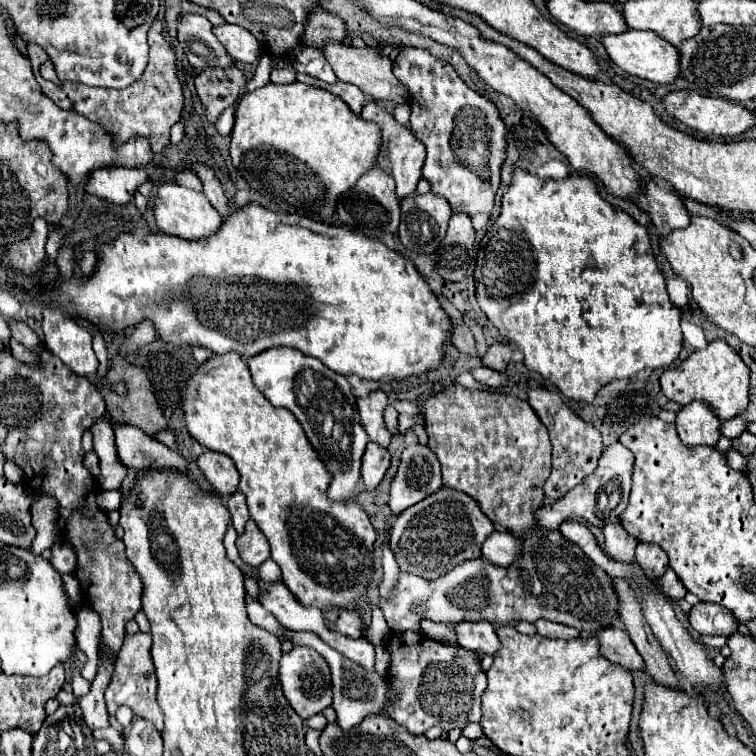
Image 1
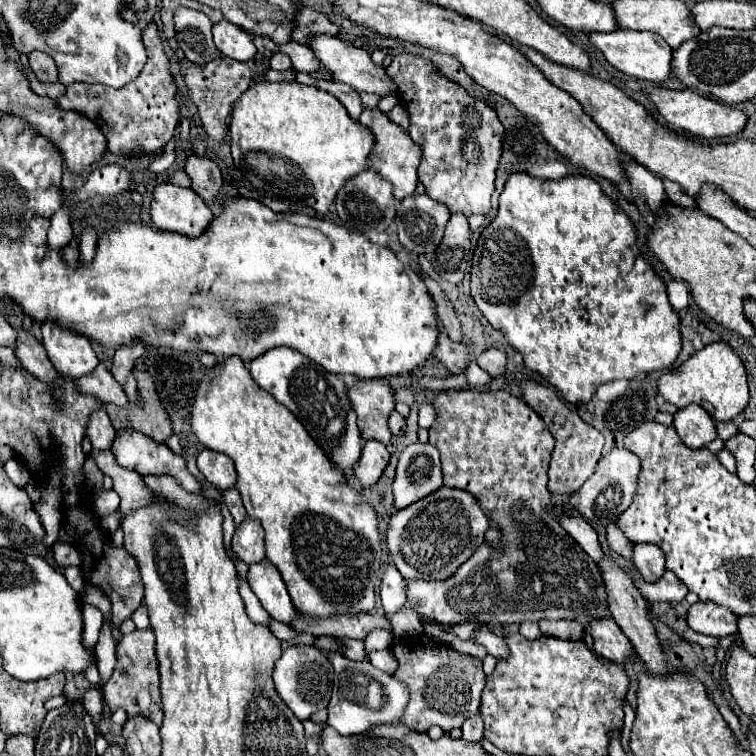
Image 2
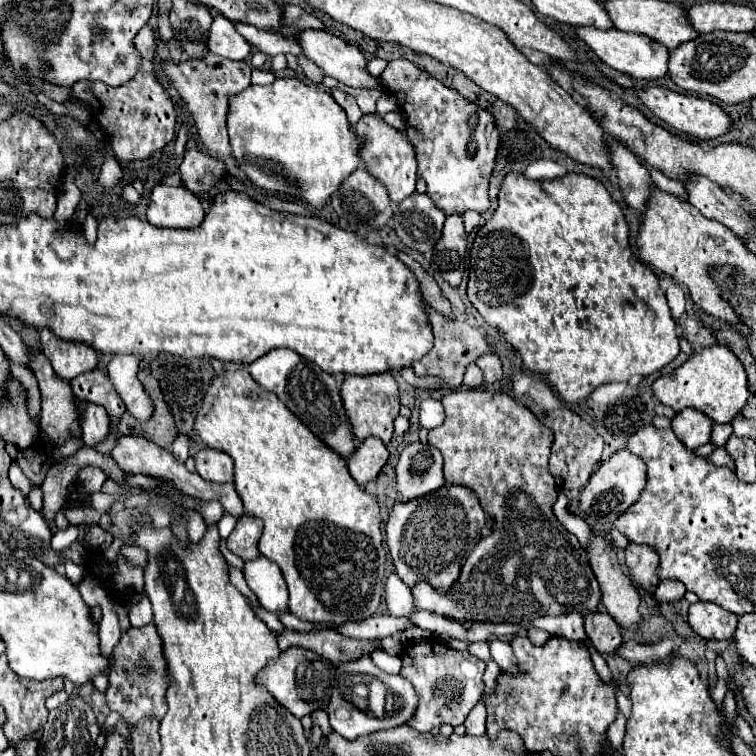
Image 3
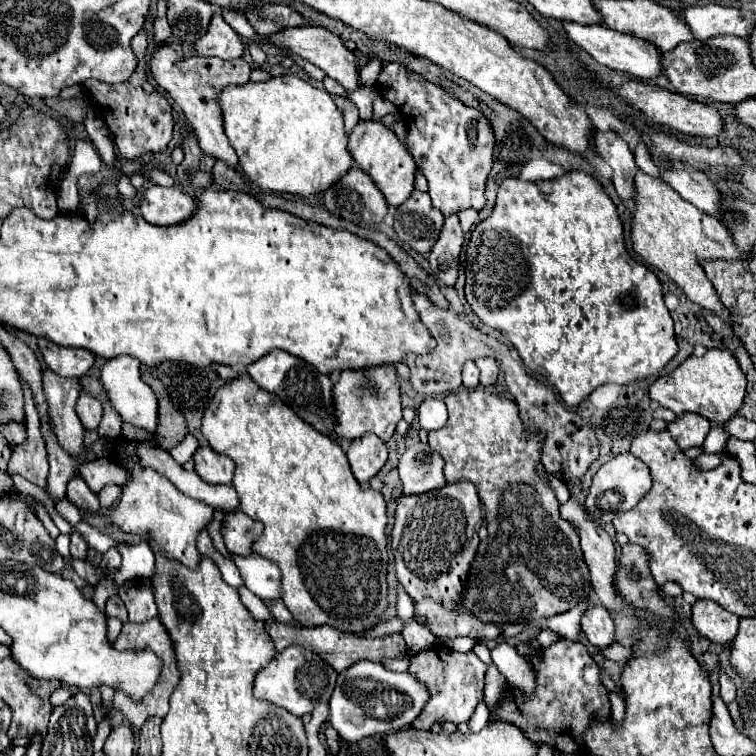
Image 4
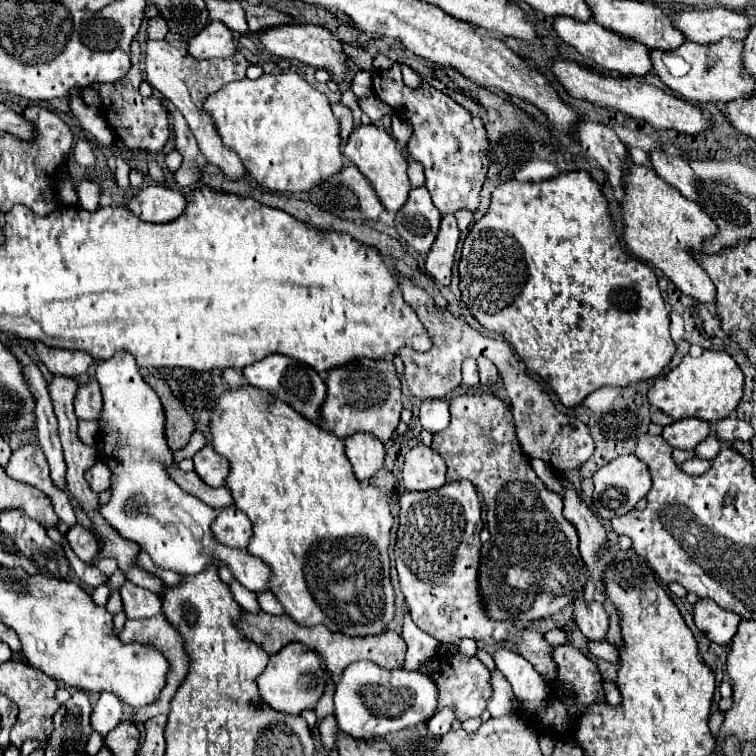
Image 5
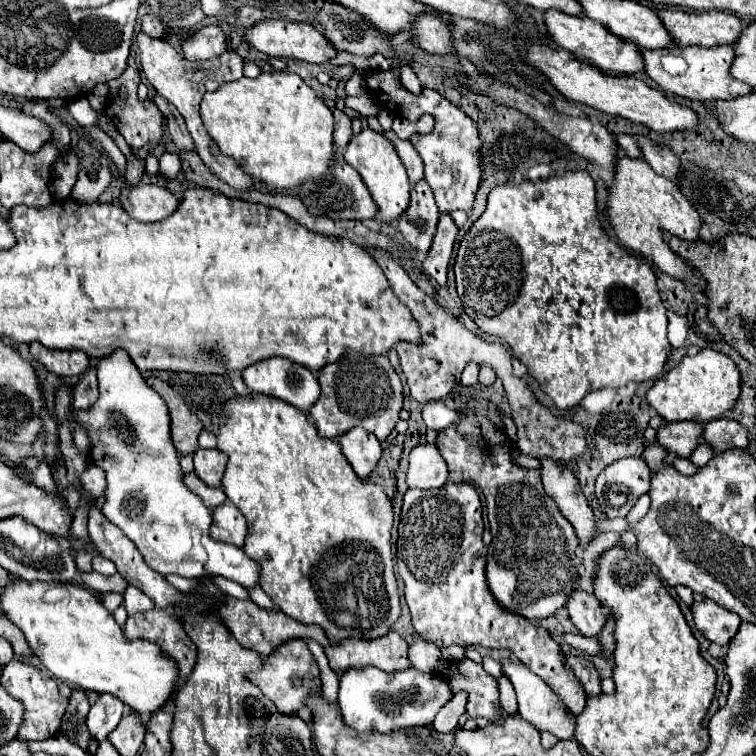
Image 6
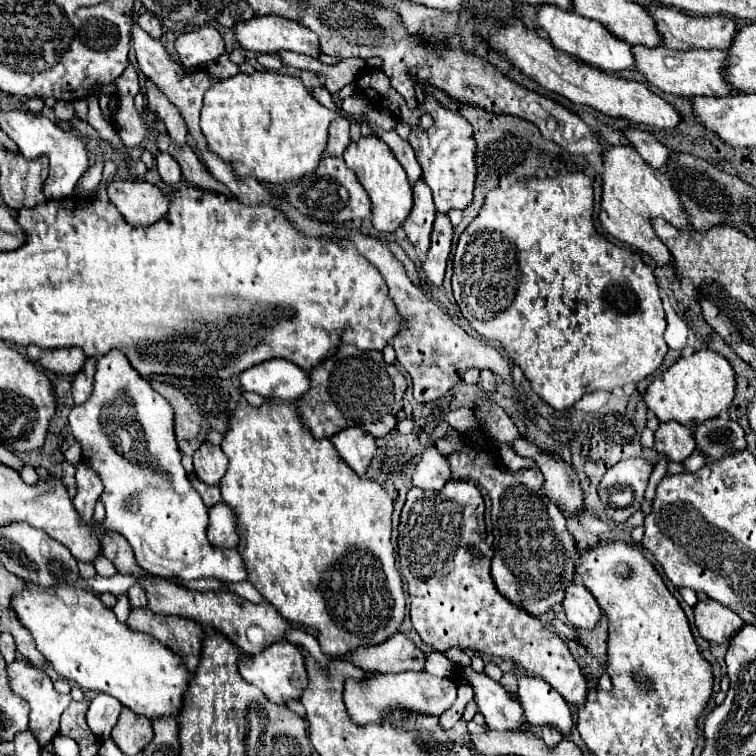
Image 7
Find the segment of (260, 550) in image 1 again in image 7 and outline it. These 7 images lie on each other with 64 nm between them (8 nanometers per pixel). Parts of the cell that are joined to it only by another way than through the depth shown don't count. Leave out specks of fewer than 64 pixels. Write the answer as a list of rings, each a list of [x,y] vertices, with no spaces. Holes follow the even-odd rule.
[[[224,502],[212,506],[208,510],[210,524],[208,524],[208,538],[216,546],[228,546],[234,548],[240,542],[240,528],[238,520],[232,512],[232,508]]]

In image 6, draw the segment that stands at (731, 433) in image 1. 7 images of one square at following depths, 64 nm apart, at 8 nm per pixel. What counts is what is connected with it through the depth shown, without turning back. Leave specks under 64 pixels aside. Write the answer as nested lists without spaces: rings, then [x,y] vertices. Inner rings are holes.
[[[700,444],[700,446],[692,452],[690,460],[692,460],[696,466],[704,466],[712,456],[714,456],[714,452],[710,452],[710,448],[706,448],[706,444]]]

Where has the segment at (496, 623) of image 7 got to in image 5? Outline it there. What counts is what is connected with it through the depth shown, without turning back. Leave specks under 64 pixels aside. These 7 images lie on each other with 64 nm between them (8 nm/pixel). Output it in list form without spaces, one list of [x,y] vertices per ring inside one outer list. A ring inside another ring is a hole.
[[[460,480],[460,482],[450,482],[450,484],[444,484],[442,488],[436,488],[436,490],[426,490],[426,492],[404,492],[400,496],[400,526],[398,526],[398,534],[396,534],[396,548],[394,548],[394,558],[396,558],[396,570],[398,570],[398,580],[400,580],[400,588],[406,596],[406,602],[410,606],[410,614],[412,614],[412,620],[418,628],[422,628],[426,634],[430,634],[432,638],[444,642],[444,644],[456,644],[460,638],[472,638],[472,640],[482,640],[486,644],[498,644],[498,642],[504,642],[504,640],[510,640],[516,648],[518,648],[518,654],[522,654],[534,668],[536,672],[540,672],[544,676],[544,680],[554,680],[554,662],[552,662],[552,646],[544,640],[544,636],[540,632],[534,632],[534,630],[518,630],[514,628],[512,622],[494,622],[490,620],[482,608],[480,608],[480,600],[478,600],[478,560],[480,560],[480,530],[482,530],[482,518],[480,518],[480,512],[482,512],[482,506],[480,506],[480,500],[478,500],[478,492],[474,488],[472,482],[468,480]]]

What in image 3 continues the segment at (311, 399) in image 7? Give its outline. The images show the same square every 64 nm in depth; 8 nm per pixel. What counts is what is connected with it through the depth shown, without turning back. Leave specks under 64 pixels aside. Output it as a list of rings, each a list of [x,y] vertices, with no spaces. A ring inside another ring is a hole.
[[[372,374],[372,376],[346,376],[342,384],[342,400],[346,406],[346,414],[354,426],[354,438],[364,440],[368,436],[380,438],[384,444],[392,438],[392,422],[400,412],[398,402],[398,384],[394,382],[392,374]]]

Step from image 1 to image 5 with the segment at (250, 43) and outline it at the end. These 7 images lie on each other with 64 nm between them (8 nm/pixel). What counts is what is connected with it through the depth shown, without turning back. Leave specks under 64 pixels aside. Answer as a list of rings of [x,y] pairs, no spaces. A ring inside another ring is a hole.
[[[212,20],[198,36],[190,40],[188,52],[202,60],[202,58],[226,58],[238,52],[238,42],[234,40],[232,30],[220,22]]]

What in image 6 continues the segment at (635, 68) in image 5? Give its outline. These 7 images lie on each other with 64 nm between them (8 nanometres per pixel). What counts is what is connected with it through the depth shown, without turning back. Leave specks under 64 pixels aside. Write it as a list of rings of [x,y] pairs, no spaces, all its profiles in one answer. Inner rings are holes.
[[[548,10],[544,14],[546,18],[546,26],[548,32],[552,34],[554,42],[566,50],[570,50],[576,56],[586,58],[590,64],[594,64],[596,68],[600,68],[602,72],[616,72],[616,74],[636,74],[644,70],[644,60],[642,60],[642,52],[636,44],[626,42],[618,36],[614,36],[612,32],[608,32],[602,24],[590,20],[588,16],[566,16],[564,12],[558,10]]]

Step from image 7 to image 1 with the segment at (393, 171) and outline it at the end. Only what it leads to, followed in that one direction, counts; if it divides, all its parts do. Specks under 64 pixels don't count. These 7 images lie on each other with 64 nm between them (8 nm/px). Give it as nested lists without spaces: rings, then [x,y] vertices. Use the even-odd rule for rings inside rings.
[[[368,100],[364,104],[360,116],[364,120],[376,122],[382,128],[382,152],[378,156],[378,164],[384,172],[390,172],[390,176],[394,176],[398,198],[412,194],[416,190],[418,180],[422,178],[422,164],[424,164],[424,158],[426,158],[426,146],[422,142],[418,142],[418,138],[406,126],[400,126],[396,122],[396,118],[392,116],[392,112],[388,112],[386,106],[382,106],[376,100]]]

